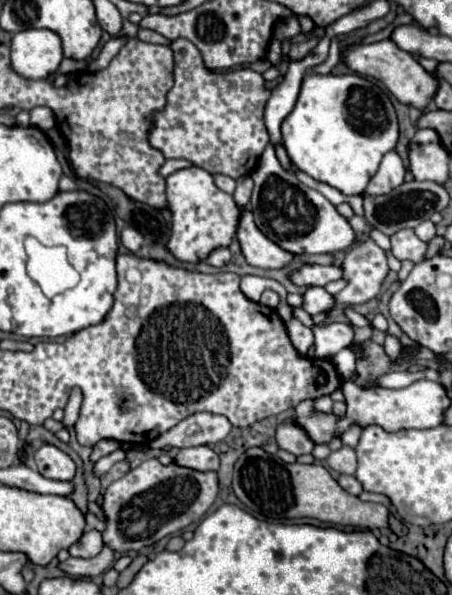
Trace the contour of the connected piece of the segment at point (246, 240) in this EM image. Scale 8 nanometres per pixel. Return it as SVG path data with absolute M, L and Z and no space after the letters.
M241 208L237 240L241 244L241 252L245 260L251 266L271 270L271 268L285 268L293 260L293 254L283 252L283 248L279 248L277 244L271 244L271 240L267 240L267 236L259 232L251 212L245 208Z

